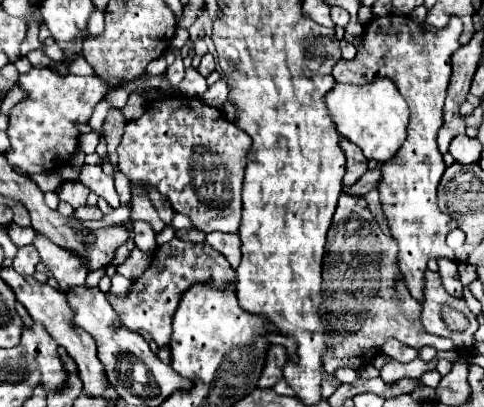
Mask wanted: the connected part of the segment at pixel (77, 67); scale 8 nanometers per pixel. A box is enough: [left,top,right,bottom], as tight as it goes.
[61,57,95,77]

